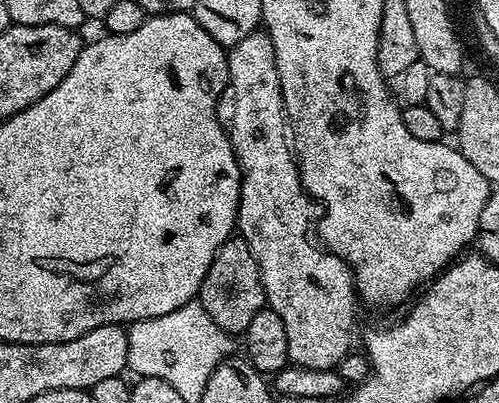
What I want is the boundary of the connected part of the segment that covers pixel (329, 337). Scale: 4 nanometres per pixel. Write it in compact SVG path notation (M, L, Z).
M257 29L227 48L226 54L230 95L232 91L230 138L240 166L240 208L236 218L238 235L246 241L246 245L250 245L254 261L258 261L267 310L282 317L289 364L330 371L340 364L342 357L353 350L352 330L356 327L356 303L358 304L356 276L352 274L348 263L342 261L342 257L333 255L314 238L314 220L318 215L318 207L308 190L300 184L300 169L296 165L288 115L284 111L282 85L272 39L267 31Z

